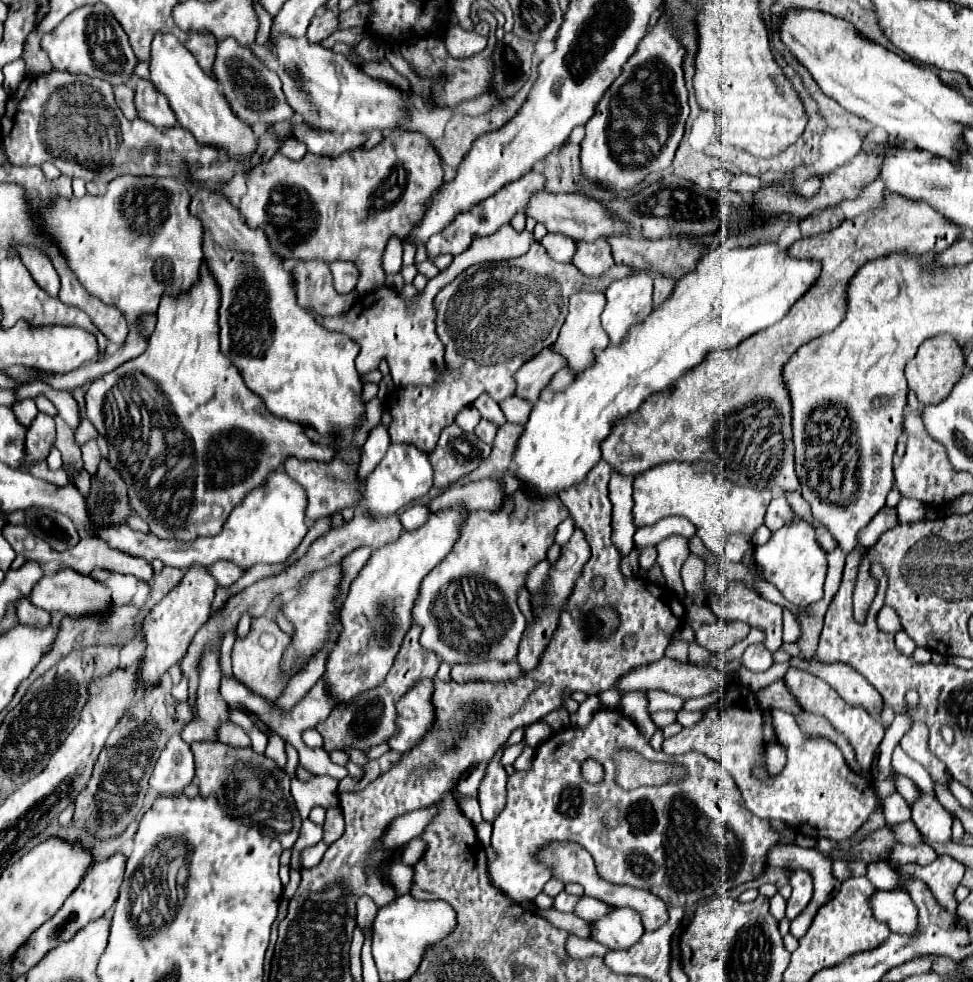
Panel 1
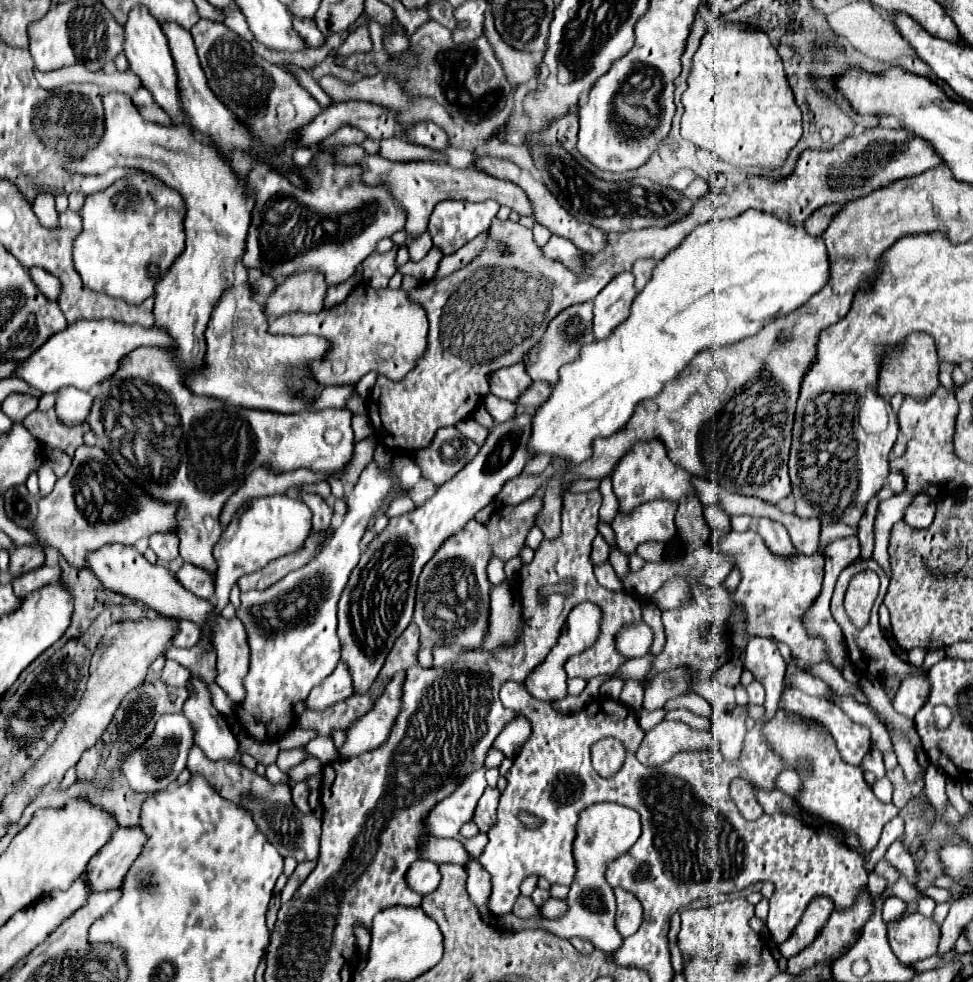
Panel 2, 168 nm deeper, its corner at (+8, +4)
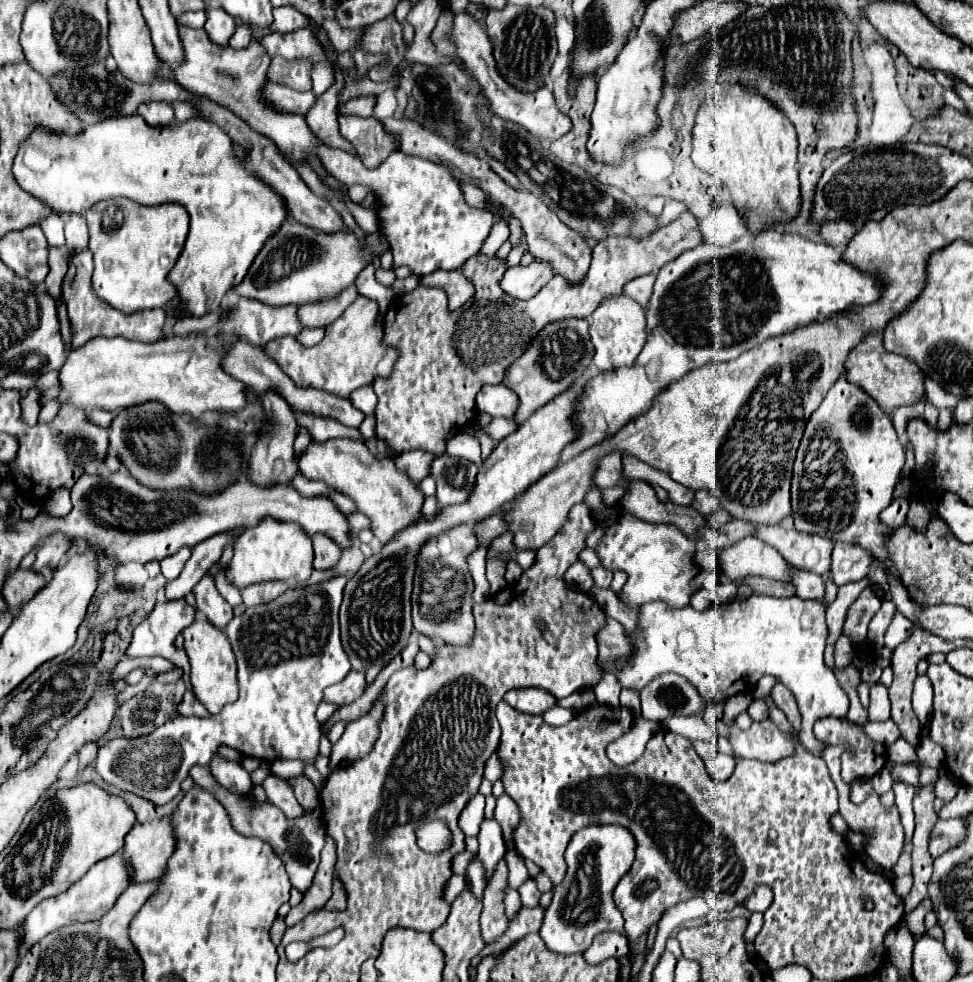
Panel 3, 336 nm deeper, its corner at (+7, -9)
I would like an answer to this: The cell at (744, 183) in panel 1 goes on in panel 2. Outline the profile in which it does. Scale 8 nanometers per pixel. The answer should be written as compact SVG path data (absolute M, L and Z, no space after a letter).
M698 177L698 179L694 179L694 181L692 181L692 185L686 189L686 195L688 195L688 197L692 197L692 199L700 199L700 197L704 197L708 191L710 191L708 181Z

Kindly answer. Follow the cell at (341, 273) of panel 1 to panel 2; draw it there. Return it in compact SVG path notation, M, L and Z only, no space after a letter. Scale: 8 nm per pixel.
M300 271L286 277L276 293L266 301L268 317L280 317L300 309L302 313L318 313L324 309L324 297L328 283L320 271Z

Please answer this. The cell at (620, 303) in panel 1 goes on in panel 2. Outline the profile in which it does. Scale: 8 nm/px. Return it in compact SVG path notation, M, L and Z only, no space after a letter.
M620 273L616 275L594 299L594 335L604 339L618 327L630 313L630 305L636 297L634 275Z

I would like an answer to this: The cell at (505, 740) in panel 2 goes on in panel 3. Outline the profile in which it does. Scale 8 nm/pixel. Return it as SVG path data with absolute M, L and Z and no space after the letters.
M493 754L489 758L489 762L485 764L485 778L489 782L495 782L495 780L501 778L501 762L497 762L497 754Z

